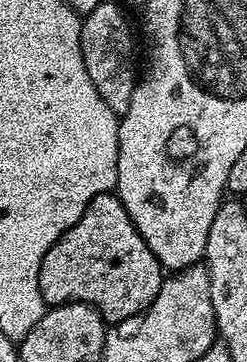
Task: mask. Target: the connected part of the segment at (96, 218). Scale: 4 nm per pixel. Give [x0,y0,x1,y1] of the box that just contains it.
[39,192,164,323]

